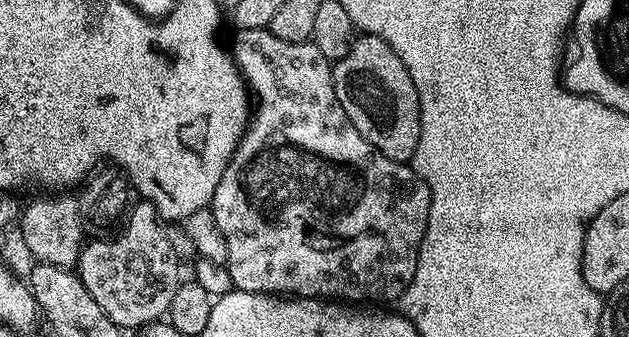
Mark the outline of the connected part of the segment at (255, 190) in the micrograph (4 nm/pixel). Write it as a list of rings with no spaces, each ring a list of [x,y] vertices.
[[[269,27],[254,30],[239,29],[235,33],[236,41],[230,44],[230,55],[236,61],[236,69],[244,78],[248,91],[254,97],[254,111],[244,130],[240,145],[234,150],[222,178],[218,182],[218,190],[214,190],[214,198],[210,205],[214,214],[214,222],[218,222],[218,230],[222,230],[222,238],[226,238],[226,254],[228,255],[228,273],[232,286],[238,292],[266,292],[269,294],[287,294],[292,298],[319,298],[325,302],[360,302],[356,300],[396,300],[403,297],[405,290],[414,278],[414,270],[420,253],[420,243],[424,241],[424,231],[428,225],[430,210],[430,190],[422,178],[407,163],[386,158],[346,118],[346,110],[338,102],[334,94],[332,81],[332,64],[309,41],[286,42],[276,38]]]

